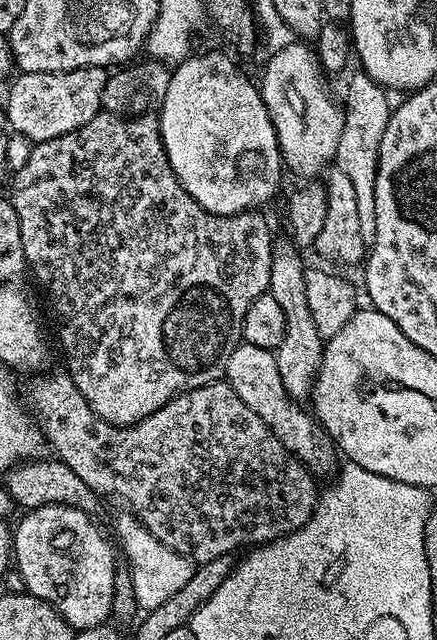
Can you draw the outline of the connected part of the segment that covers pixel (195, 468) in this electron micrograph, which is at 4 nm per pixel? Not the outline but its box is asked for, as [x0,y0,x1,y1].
[28,372,320,564]

